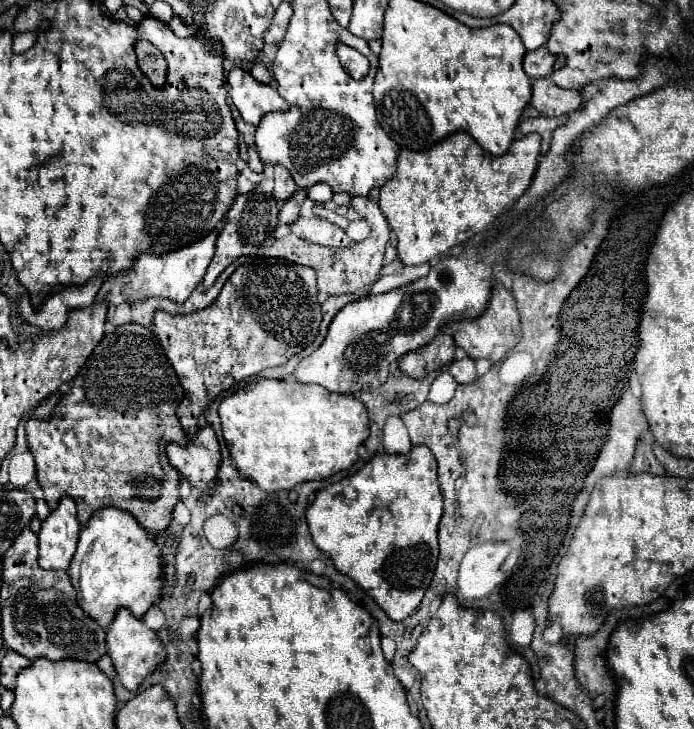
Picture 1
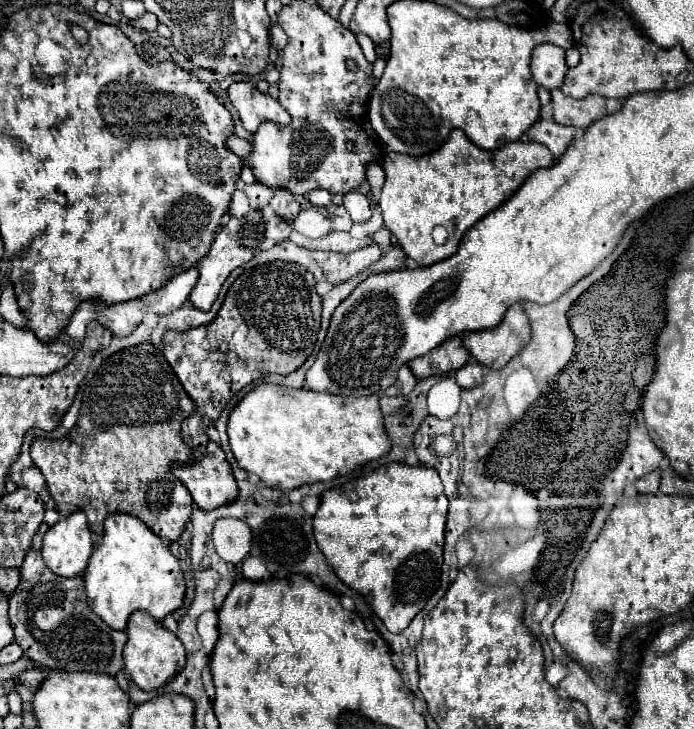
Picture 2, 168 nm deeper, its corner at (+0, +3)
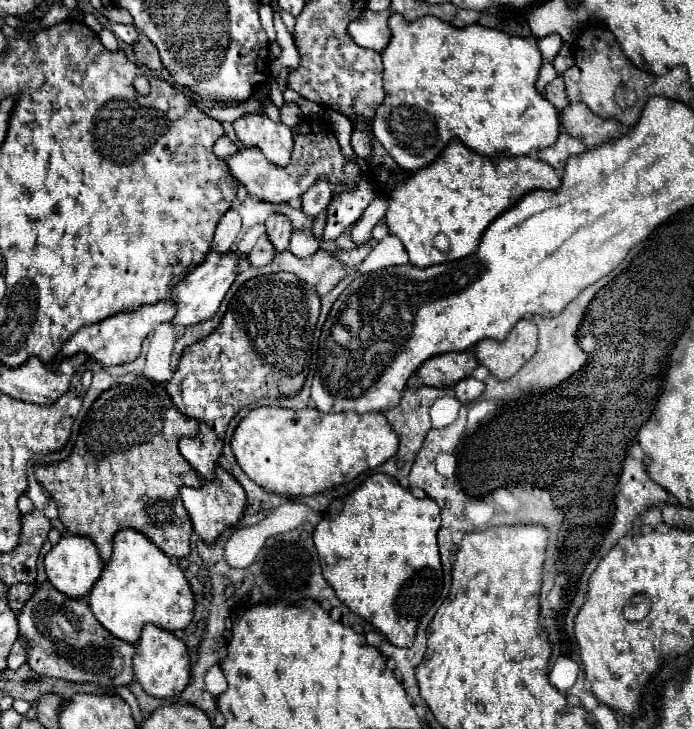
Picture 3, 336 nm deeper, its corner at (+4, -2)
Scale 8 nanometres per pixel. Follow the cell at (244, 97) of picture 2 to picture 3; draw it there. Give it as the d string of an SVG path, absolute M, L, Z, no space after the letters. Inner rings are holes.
M244 115L234 121L236 137L244 147L258 147L266 159L278 167L290 163L292 153L292 131L284 123L274 123L266 115Z

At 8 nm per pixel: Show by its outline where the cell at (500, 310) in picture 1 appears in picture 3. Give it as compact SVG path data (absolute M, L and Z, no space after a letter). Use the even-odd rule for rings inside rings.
M522 319L506 341L484 339L474 347L476 357L490 373L498 379L510 379L516 371L522 369L526 361L532 359L538 347L538 329L530 319Z

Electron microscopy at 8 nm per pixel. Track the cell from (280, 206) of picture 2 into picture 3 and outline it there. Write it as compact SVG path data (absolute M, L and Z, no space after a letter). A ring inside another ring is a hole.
M270 215L266 223L266 235L270 237L276 253L282 253L288 249L288 241L292 235L292 225L284 215Z

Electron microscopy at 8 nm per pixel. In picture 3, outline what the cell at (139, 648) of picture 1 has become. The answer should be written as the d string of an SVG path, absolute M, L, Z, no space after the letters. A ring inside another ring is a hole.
M156 625L144 627L142 637L136 643L134 673L136 673L136 681L152 697L180 695L190 681L190 655L188 655L186 643L180 637L176 637L174 633L168 633Z

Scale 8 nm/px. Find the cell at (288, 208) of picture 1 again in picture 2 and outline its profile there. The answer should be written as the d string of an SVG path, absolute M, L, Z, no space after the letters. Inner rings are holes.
M272 216L266 222L266 238L274 240L274 242L284 242L290 236L292 228L294 228L292 220L284 220L280 216Z

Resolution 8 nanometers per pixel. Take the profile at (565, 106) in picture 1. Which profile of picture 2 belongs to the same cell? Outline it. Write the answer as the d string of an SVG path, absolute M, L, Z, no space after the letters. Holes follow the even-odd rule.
M552 90L552 106L554 106L554 120L560 124L572 124L578 128L586 128L594 120L606 114L604 106L606 100L598 94L590 94L586 98L570 98L562 94L562 90Z

